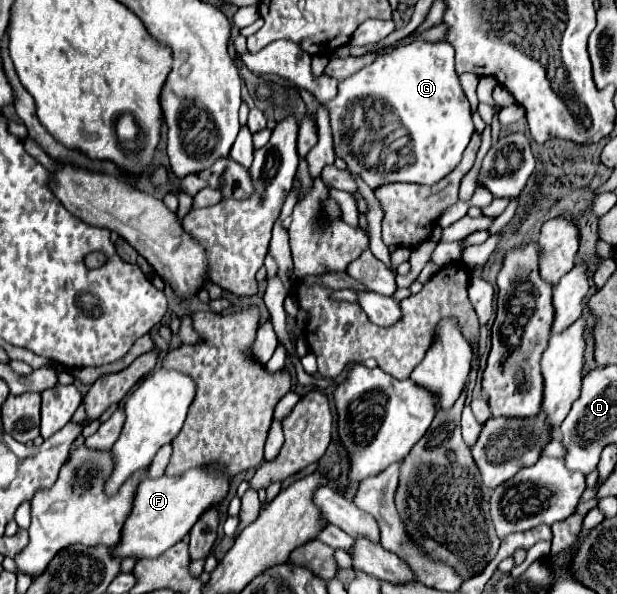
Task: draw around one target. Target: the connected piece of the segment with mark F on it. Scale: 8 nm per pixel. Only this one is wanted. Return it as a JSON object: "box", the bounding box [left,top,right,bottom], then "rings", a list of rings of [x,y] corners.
{"box":[110,468,230,558],"rings":[[[196,468],[172,478],[142,478],[134,494],[132,512],[124,522],[120,542],[110,548],[110,554],[114,558],[158,558],[188,534],[206,508],[218,504],[226,496],[228,482],[230,478],[216,470],[212,472],[212,468]]]}

